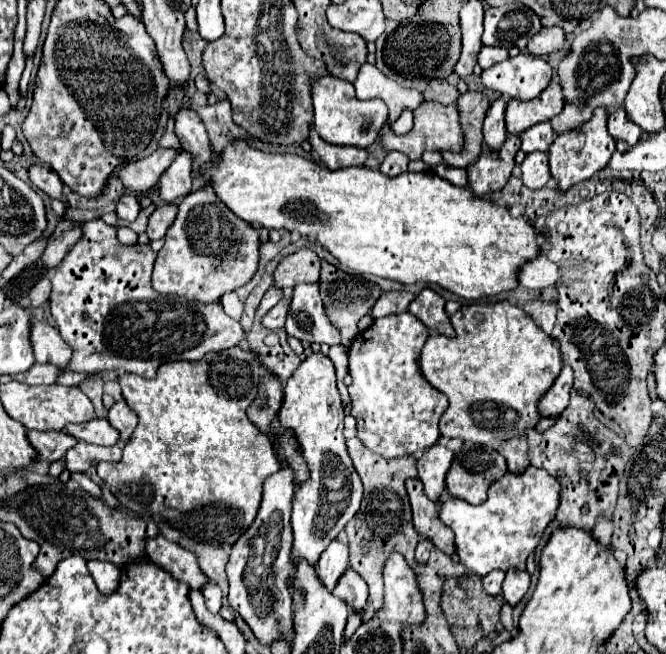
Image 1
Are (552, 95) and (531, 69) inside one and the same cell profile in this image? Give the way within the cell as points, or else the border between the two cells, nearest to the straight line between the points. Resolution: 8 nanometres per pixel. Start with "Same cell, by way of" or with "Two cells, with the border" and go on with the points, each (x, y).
Two cells, with the border (510, 99), (519, 99), (520, 101), (536, 99), (552, 82)

